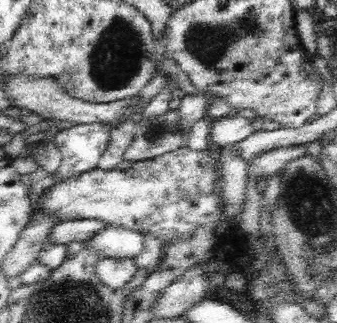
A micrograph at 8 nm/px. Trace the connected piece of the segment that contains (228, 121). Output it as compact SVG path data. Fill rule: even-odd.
M233 114L211 121L210 130L212 136L210 136L209 144L216 150L236 145L255 133L252 120Z

